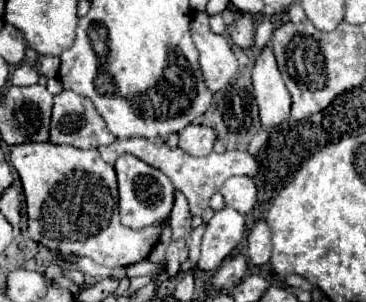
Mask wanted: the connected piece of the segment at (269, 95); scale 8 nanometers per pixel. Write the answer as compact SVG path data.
M269 46L263 48L253 68L253 90L265 128L279 126L291 110L291 94L285 88L281 72L277 68L275 54Z

